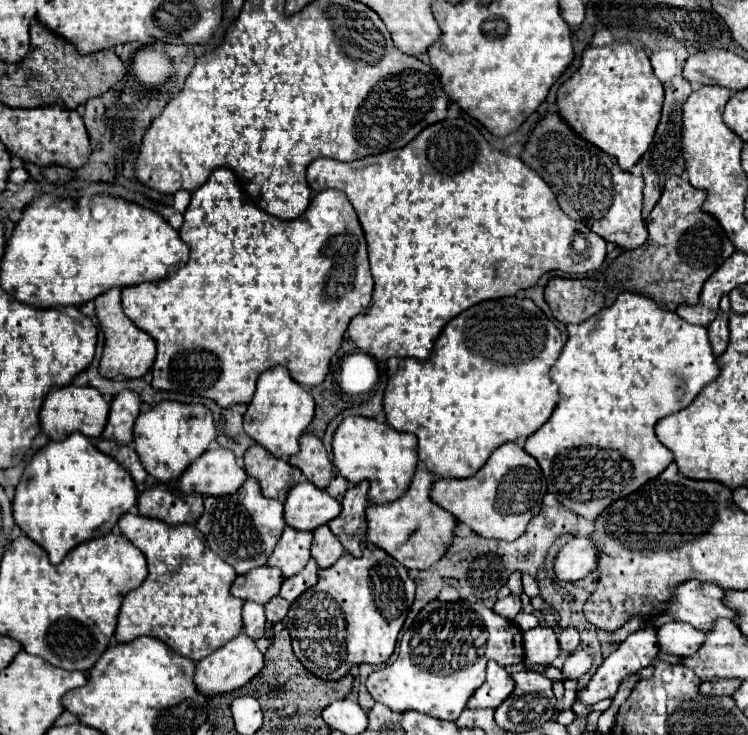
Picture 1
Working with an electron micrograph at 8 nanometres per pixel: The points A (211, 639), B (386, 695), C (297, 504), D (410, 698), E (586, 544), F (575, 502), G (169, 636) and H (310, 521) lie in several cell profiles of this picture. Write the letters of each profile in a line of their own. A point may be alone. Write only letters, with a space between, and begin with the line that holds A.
A G
B D
C H
E
F

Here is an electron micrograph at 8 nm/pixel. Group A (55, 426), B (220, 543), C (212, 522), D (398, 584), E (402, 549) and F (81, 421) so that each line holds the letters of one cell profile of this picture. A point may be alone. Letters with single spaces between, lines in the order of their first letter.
A F
B C
D
E

